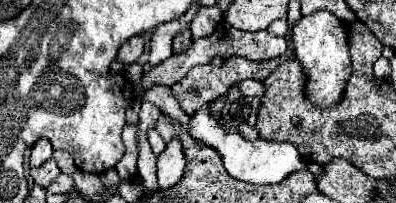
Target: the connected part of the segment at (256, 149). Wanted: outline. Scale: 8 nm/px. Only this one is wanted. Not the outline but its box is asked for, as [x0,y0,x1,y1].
[190,94,308,184]

